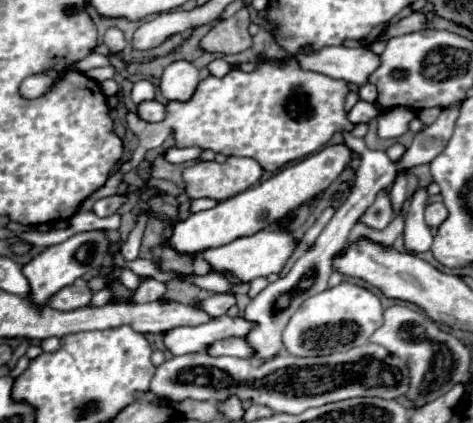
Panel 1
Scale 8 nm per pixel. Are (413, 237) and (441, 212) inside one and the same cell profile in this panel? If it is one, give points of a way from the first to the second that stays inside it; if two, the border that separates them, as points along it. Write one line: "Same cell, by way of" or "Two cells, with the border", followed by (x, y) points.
Two cells, with the border (429, 201), (426, 204), (424, 210), (424, 220), (431, 229)

